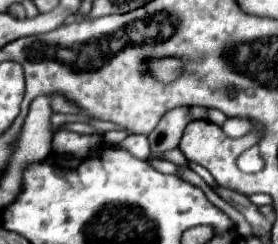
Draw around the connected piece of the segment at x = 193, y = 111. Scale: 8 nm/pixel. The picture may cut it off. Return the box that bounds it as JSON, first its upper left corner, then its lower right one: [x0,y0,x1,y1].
[148,106,226,154]

